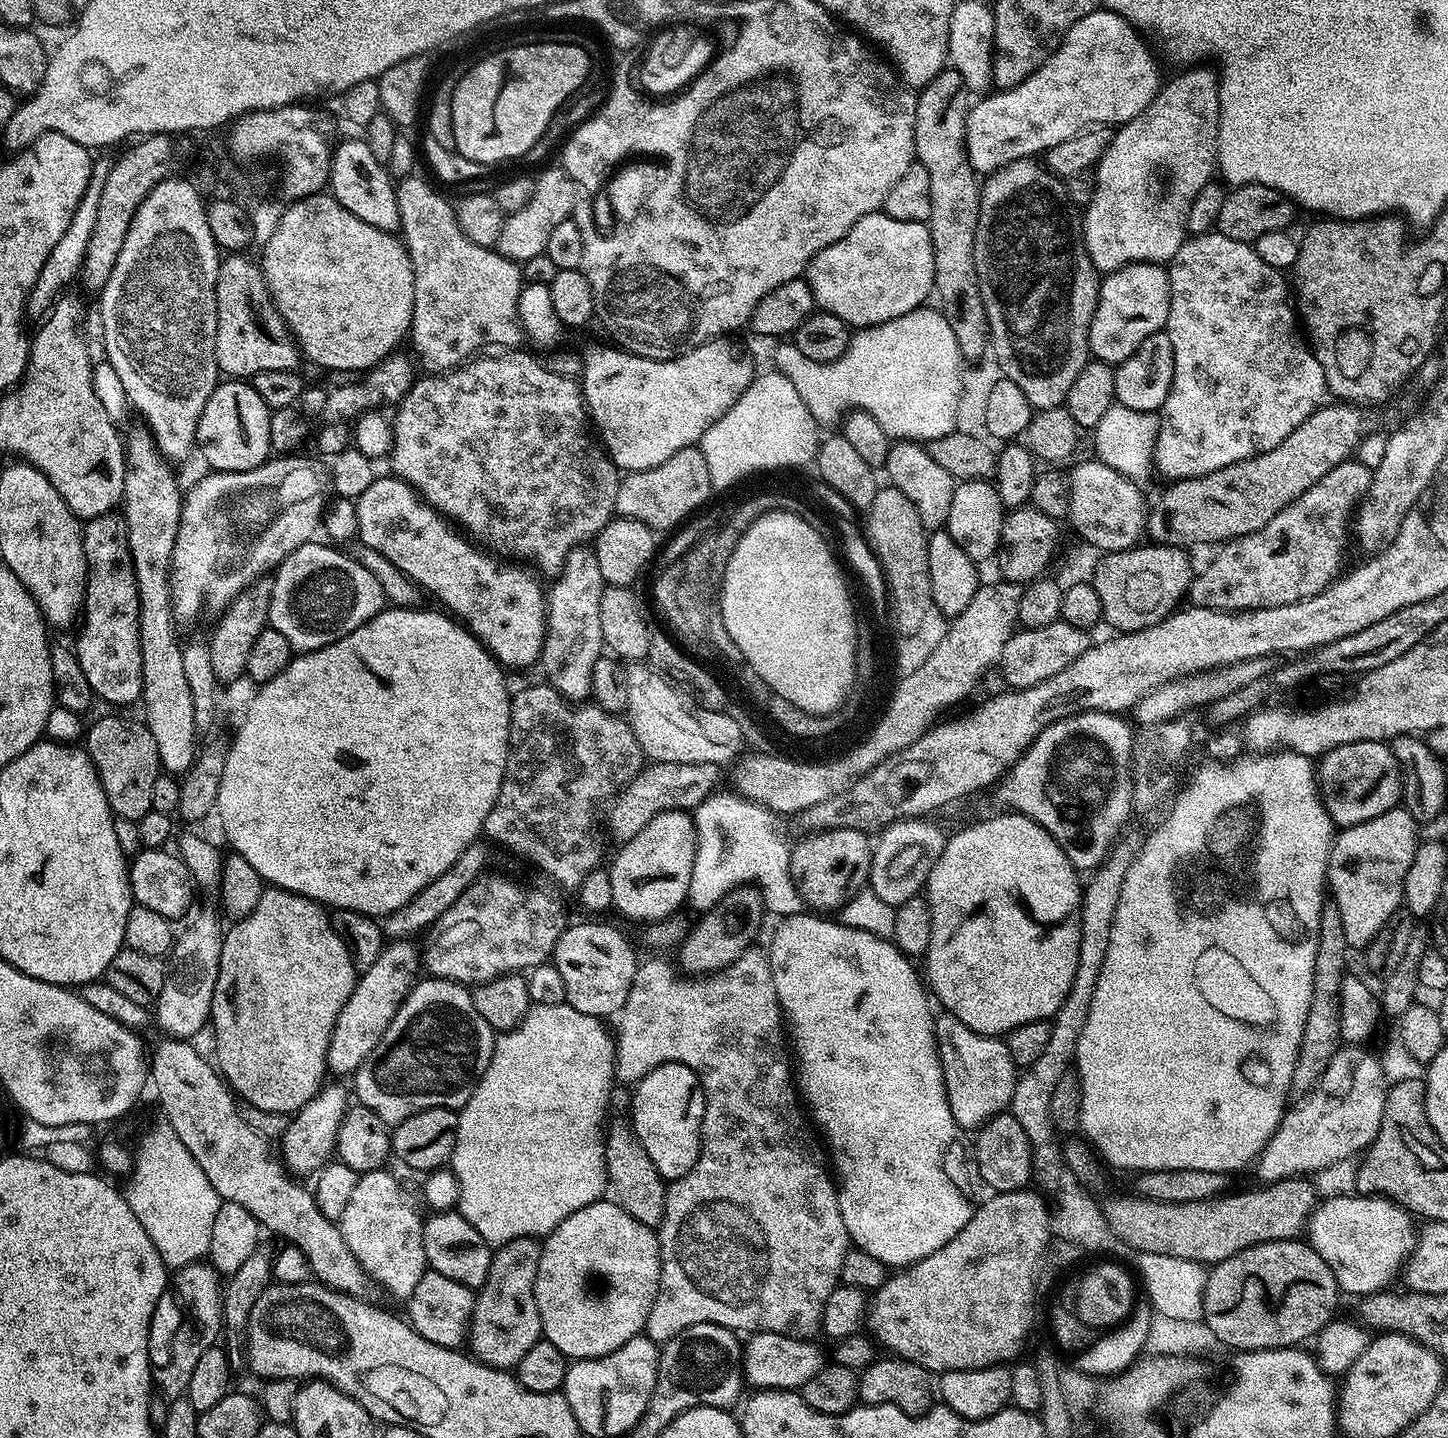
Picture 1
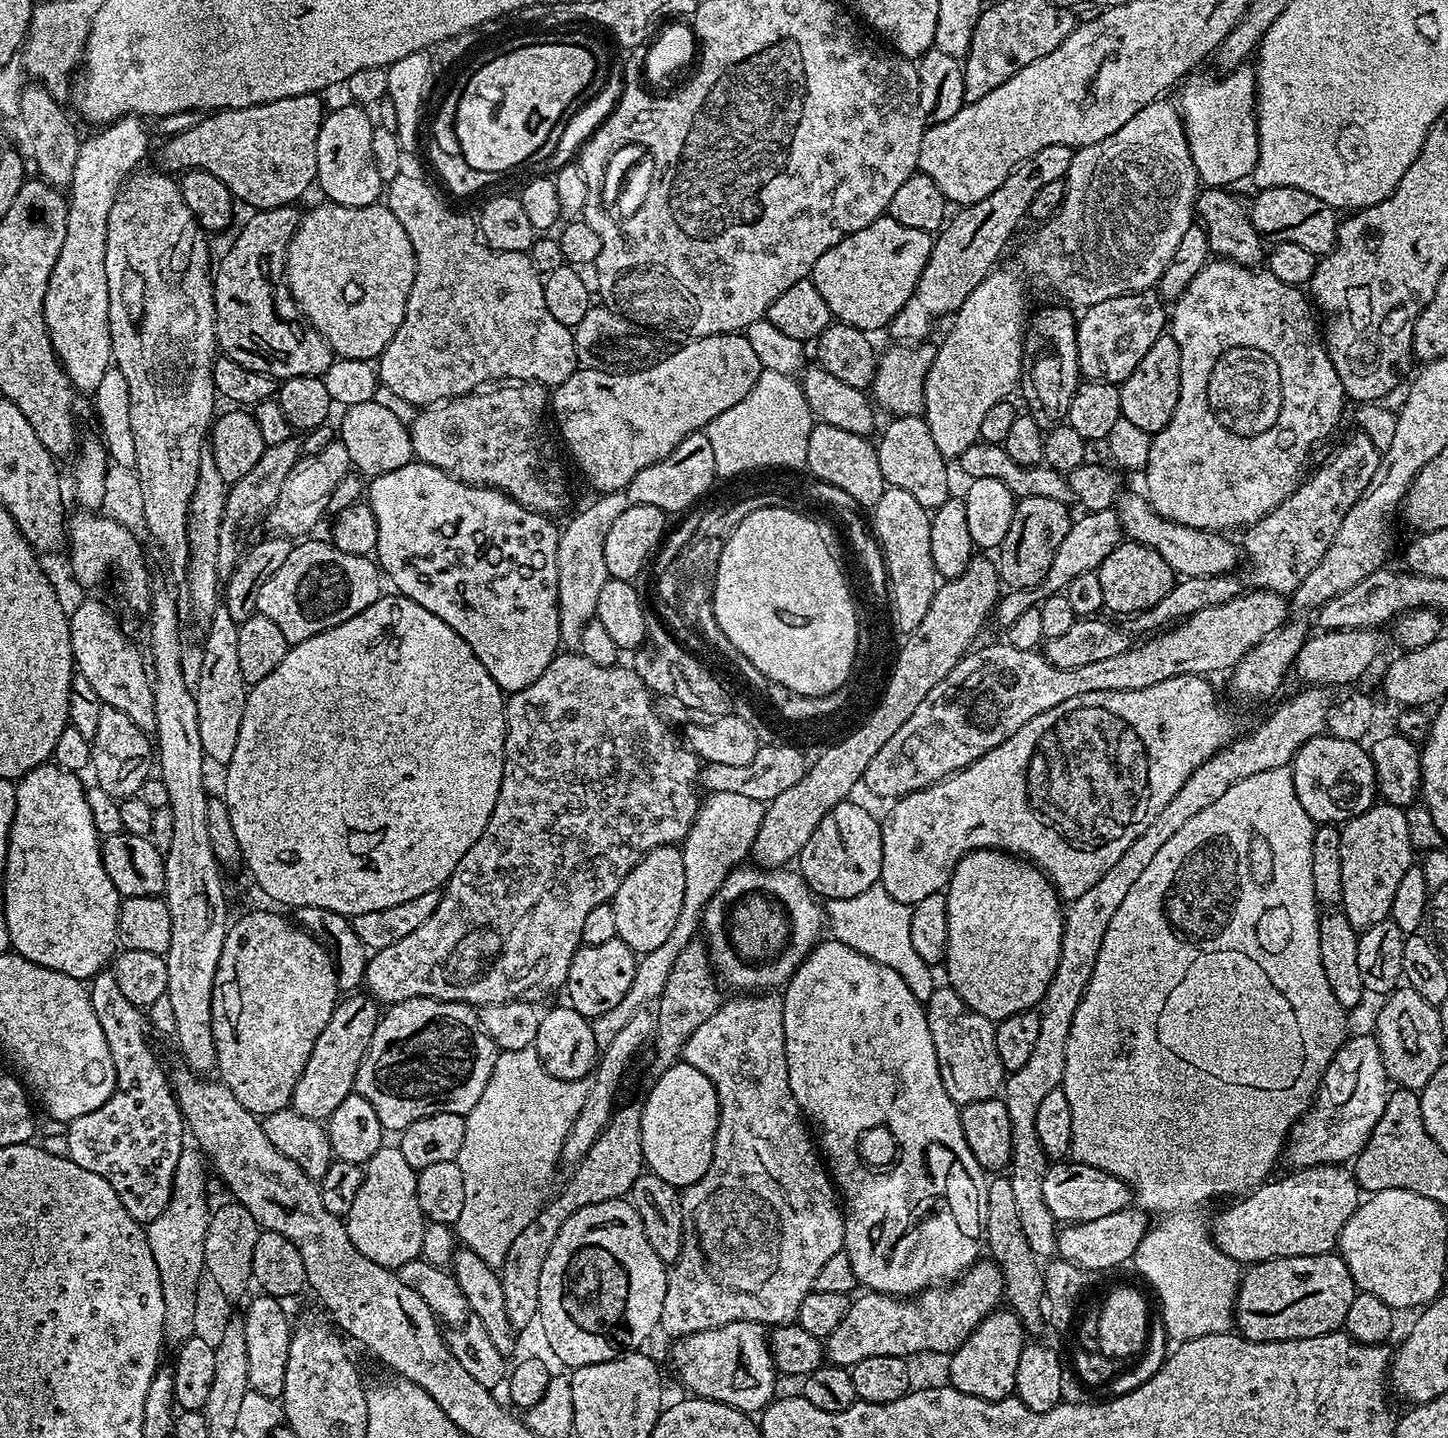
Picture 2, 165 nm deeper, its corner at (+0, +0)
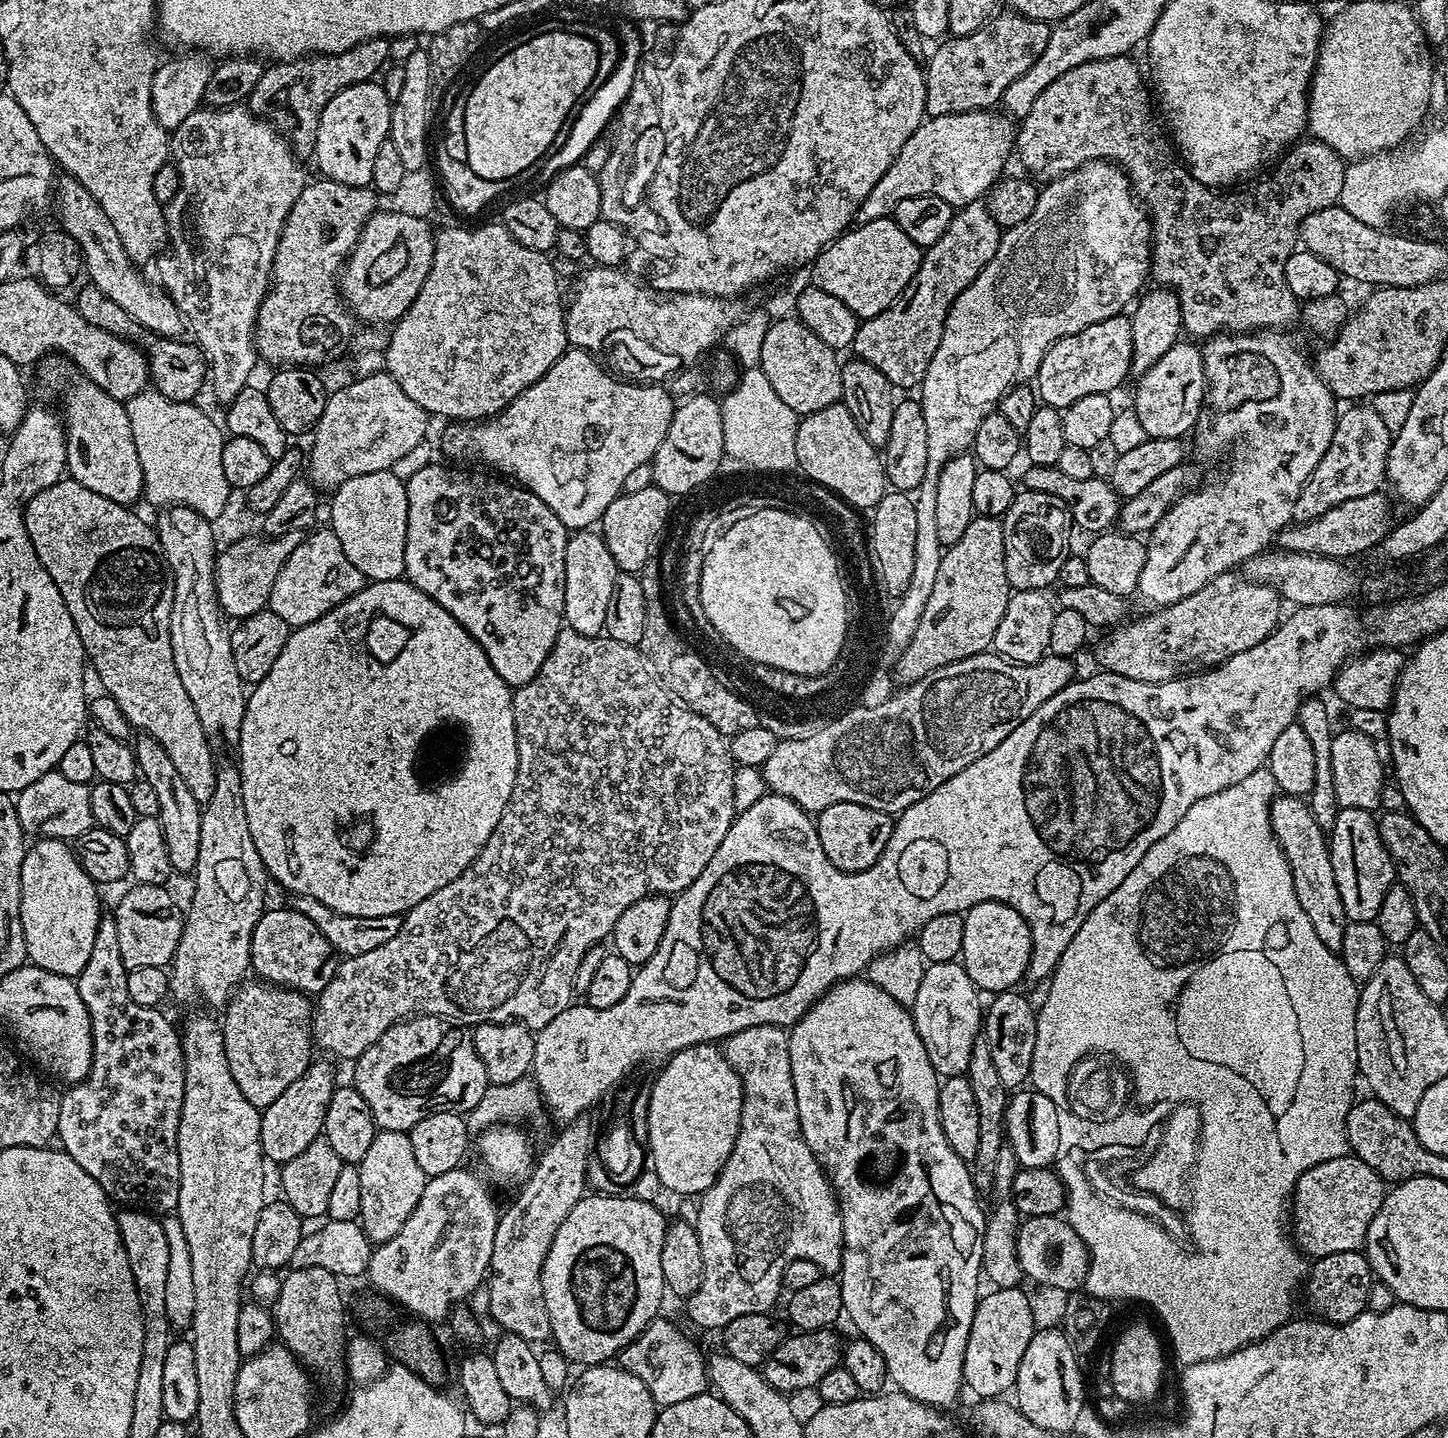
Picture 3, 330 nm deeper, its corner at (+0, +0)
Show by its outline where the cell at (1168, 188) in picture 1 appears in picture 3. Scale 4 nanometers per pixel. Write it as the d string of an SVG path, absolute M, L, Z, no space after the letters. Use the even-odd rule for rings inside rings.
M1091 160L1078 166L1078 170L1059 176L1056 180L1047 181L1038 191L1038 202L1034 206L1030 218L1026 218L1026 222L1018 222L1018 226L1007 229L1001 235L1000 245L994 258L990 258L990 262L980 271L978 278L974 278L974 282L970 282L970 286L966 286L966 290L962 290L962 294L958 294L958 298L950 306L942 330L942 342L938 342L938 350L934 350L934 358L930 358L926 378L918 389L922 418L926 418L926 456L932 456L930 450L946 450L946 446L958 446L958 454L971 449L978 426L982 426L982 421L989 414L997 411L1000 399L1011 388L1035 381L1042 358L1046 358L1046 350L1050 350L1050 346L1054 346L1054 342L1058 342L1070 334L1078 334L1078 330L1086 330L1086 326L1094 326L1094 322L1102 322L1111 316L1121 315L1141 295L1142 289L1145 287L1145 285L1143 286L1144 279L1146 281L1149 279L1151 243L1152 222L1148 218L1147 211L1134 195L1128 176L1115 164L1107 160Z

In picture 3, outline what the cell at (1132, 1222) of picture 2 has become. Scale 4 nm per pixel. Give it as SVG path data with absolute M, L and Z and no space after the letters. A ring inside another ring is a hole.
M1063 1215L1025 1219L1016 1235L1016 1249L1024 1275L1033 1285L1058 1286L1069 1294L1075 1293L1075 1288L1083 1289L1088 1273L1088 1248Z

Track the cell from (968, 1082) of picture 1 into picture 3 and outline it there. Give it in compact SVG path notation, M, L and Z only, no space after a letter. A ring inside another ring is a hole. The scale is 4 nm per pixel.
M951 960L928 964L922 974L918 998L910 1006L912 1021L926 1046L926 1054L937 1077L963 1076L970 1066L970 1054L982 1032L982 993L966 974L963 963Z

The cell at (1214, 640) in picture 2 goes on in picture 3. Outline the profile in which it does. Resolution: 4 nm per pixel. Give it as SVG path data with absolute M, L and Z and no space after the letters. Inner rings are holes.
M986 651L978 653L977 656L954 662L950 666L942 666L938 670L928 672L918 682L901 687L899 689L901 692L897 696L892 696L889 700L882 701L881 704L872 704L869 708L855 706L841 711L835 717L837 720L832 720L829 724L822 725L821 728L819 725L808 735L798 735L795 739L781 739L779 742L773 743L772 751L768 753L766 762L762 765L767 791L778 796L790 797L797 806L809 814L819 814L822 810L826 810L826 806L834 806L838 802L858 802L858 806L870 806L870 810L882 810L889 814L905 812L907 808L914 806L914 802L918 802L922 798L926 798L926 794L938 790L938 786L942 786L942 782L954 778L954 774L958 774L958 770L966 770L966 766L970 766L970 762L978 762L978 758L982 758L982 754L990 754L990 750L994 750L994 746L998 746L1002 742L1002 738L1006 738L1006 734L1010 734L1026 718L1030 718L1030 714L1034 714L1034 710L1038 710L1038 706L1042 706L1042 702L1054 698L1054 694L1058 694L1058 690L1071 684L1074 679L1072 663L1073 661L1069 657L1045 654L1034 664L1019 664L1012 663L1011 660L1004 659L999 654Z

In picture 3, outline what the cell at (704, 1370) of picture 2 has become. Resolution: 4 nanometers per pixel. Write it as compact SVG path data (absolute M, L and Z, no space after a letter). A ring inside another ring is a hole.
M665 1318L651 1320L630 1342L620 1351L618 1357L619 1367L633 1372L642 1382L646 1382L646 1390L654 1398L660 1408L674 1406L674 1402L686 1402L686 1398L705 1395L709 1391L708 1365L705 1353L700 1353L700 1348L679 1328Z

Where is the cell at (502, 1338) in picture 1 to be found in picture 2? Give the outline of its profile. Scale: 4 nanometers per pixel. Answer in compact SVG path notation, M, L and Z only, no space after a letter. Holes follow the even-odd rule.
M636 1100L636 1102L622 1107L619 1105L611 1113L610 1122L593 1144L591 1141L591 1144L585 1149L583 1159L577 1161L575 1168L572 1170L574 1172L563 1190L557 1195L555 1193L540 1209L539 1214L528 1223L526 1230L522 1230L522 1234L518 1234L518 1238L514 1238L514 1242L510 1242L510 1250L504 1259L504 1267L499 1273L499 1278L502 1294L506 1300L506 1314L513 1328L523 1330L531 1320L533 1323L537 1319L540 1310L538 1278L542 1278L542 1262L546 1262L546 1254L550 1254L550 1246L554 1246L554 1238L558 1238L558 1230L562 1230L566 1218L578 1214L578 1210L582 1210L582 1206L597 1205L598 1202L625 1197L631 1191L634 1182L643 1173L645 1163L641 1144L642 1108L643 1103Z

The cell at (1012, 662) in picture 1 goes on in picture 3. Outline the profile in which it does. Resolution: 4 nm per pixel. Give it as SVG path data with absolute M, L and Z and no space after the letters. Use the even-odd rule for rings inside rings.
M1229 570L1206 582L1202 590L1165 608L1149 611L1149 616L1134 624L1125 623L1109 631L1105 635L1109 636L1096 648L1096 660L1100 663L1097 665L1122 678L1151 684L1195 676L1197 672L1225 664L1234 654L1250 650L1250 646L1258 646L1280 623L1280 604L1282 597L1275 588L1255 584Z

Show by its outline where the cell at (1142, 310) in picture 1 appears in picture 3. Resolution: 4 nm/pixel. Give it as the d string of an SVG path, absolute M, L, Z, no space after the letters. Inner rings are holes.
M1127 315L1111 316L1102 322L1094 322L1094 326L1086 326L1086 330L1078 330L1078 334L1070 334L1066 338L1062 338L1058 342L1054 342L1054 346L1050 346L1050 350L1046 350L1046 358L1042 358L1040 369L1034 381L1035 391L1038 393L1038 400L1041 405L1057 410L1069 408L1074 402L1078 402L1078 398L1086 398L1086 394L1102 394L1103 392L1112 394L1115 393L1115 388L1123 382L1124 379L1129 379L1132 368L1132 339L1130 338L1131 319Z

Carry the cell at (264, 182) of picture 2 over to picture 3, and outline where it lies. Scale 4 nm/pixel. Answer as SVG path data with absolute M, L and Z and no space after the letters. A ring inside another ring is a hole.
M367 40L345 52L325 56L300 56L297 60L281 60L267 65L258 78L254 90L248 95L246 107L249 112L268 121L301 158L311 157L316 151L318 126L322 122L322 110L334 94L342 94L346 86L361 84L379 77L389 63L389 41Z

